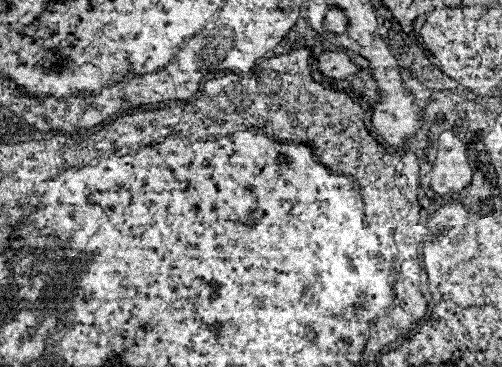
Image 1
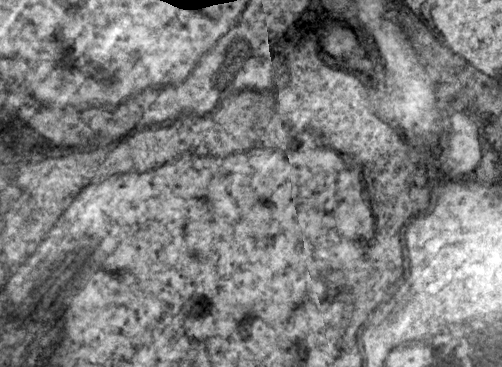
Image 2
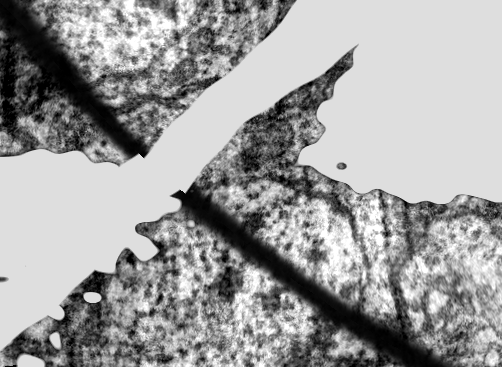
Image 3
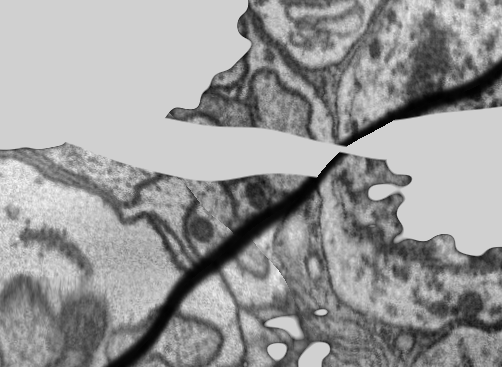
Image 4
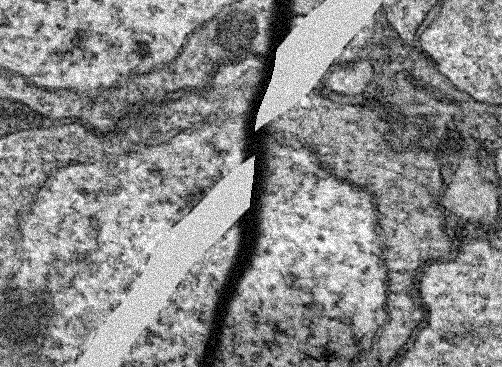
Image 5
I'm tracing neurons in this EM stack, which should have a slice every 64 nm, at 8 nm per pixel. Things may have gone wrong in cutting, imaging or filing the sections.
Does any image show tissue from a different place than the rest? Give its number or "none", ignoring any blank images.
4

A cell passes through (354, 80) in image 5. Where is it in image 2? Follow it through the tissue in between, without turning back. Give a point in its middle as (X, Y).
(337, 41)

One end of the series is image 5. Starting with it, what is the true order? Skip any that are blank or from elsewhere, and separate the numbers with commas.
5, 1, 2, 3

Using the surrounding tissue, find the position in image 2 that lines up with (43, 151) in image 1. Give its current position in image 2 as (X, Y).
(61, 168)

